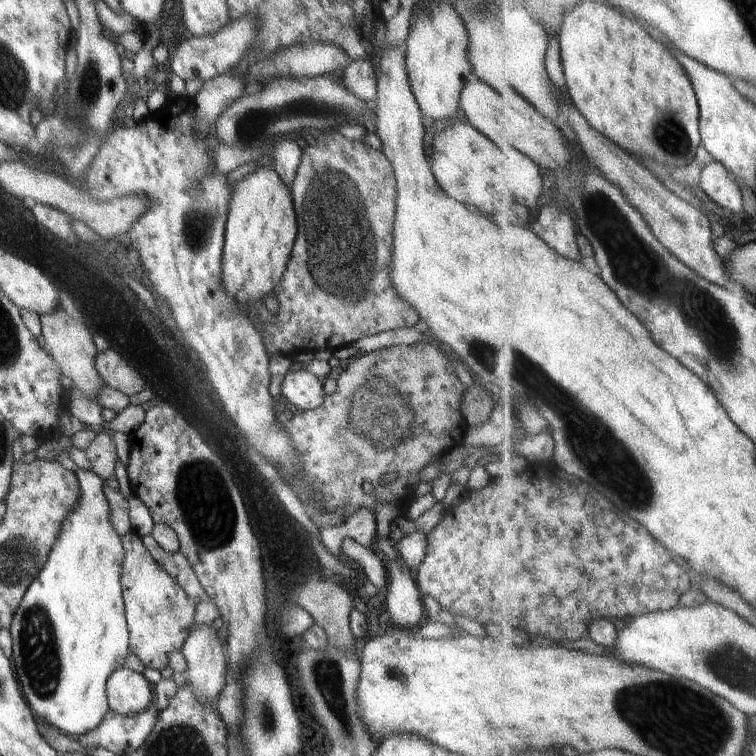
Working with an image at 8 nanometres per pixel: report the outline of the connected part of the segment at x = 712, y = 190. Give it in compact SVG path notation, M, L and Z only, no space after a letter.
M716 160L705 166L698 183L716 203L734 212L744 212L744 192L738 186L738 178Z

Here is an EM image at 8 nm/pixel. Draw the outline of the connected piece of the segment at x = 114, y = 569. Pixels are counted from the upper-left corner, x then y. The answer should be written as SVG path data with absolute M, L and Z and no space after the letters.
M80 469L75 472L79 482L79 499L73 506L71 511L68 511L66 518L62 521L57 539L50 549L48 560L40 574L34 579L34 582L27 588L26 594L22 599L18 610L14 612L13 619L10 625L10 634L13 642L12 663L17 674L17 680L21 686L24 698L30 705L33 714L37 719L59 728L59 731L70 738L78 738L80 735L85 735L89 731L93 731L104 718L104 715L109 709L107 699L107 680L108 677L119 668L123 667L127 656L129 655L129 630L125 619L125 602L121 593L121 572L124 560L124 549L121 543L121 536L115 531L111 523L110 505L106 500L106 495L103 491L103 479L98 474Z

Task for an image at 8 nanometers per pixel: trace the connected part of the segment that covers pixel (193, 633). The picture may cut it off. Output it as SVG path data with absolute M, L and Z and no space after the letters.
M200 622L200 625L196 625L189 631L180 650L187 664L187 670L184 672L186 682L193 686L194 696L199 703L210 704L214 708L218 695L227 681L227 662L222 651L224 642L219 639L217 629L213 625Z

